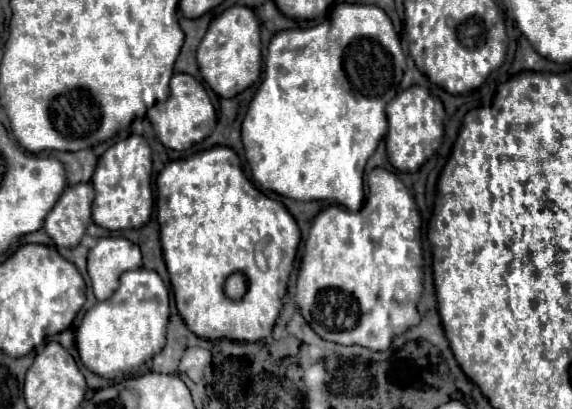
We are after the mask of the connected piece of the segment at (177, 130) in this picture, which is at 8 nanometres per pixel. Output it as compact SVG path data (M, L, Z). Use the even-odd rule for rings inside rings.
M174 74L170 80L170 96L164 102L156 102L148 110L148 119L158 140L172 150L188 150L192 144L202 142L216 126L216 110L204 90L204 86L190 74Z

